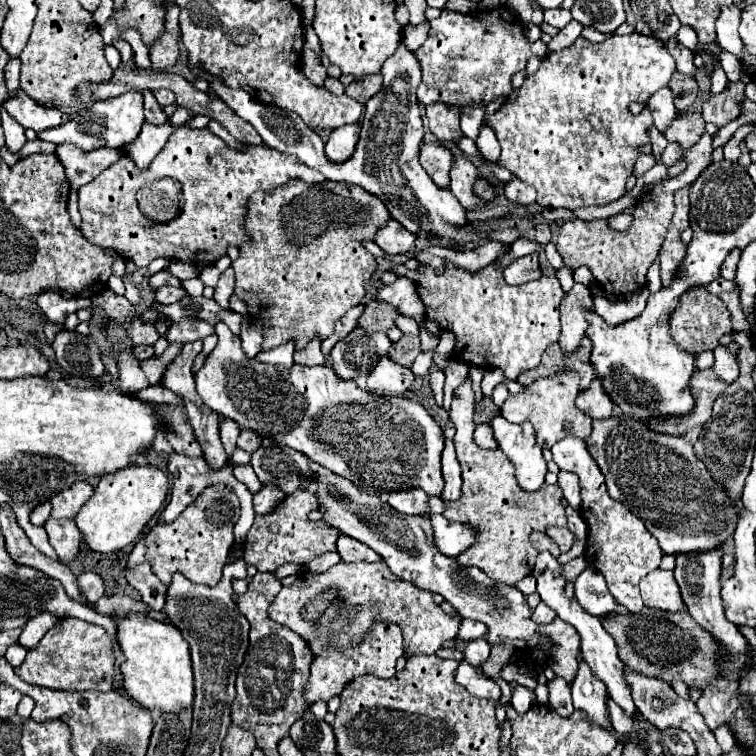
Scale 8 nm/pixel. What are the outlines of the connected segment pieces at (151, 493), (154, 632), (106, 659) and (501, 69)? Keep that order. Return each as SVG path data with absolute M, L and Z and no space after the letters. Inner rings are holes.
M126 466L110 476L102 476L92 498L80 508L74 522L90 550L106 554L132 544L150 518L162 508L168 494L168 478L154 466Z
M128 612L126 616L112 616L116 622L116 642L124 654L124 662L120 664L122 672L122 688L144 708L154 710L160 708L164 712L180 712L192 706L194 700L194 684L192 684L192 664L190 664L190 646L184 640L182 632L174 628L174 624L156 622L146 614Z
M60 618L56 626L40 640L34 652L14 668L18 676L34 686L52 690L92 690L110 692L114 688L114 648L104 628L82 622L78 618Z
M506 7L476 15L442 10L442 14L430 22L432 30L426 42L414 52L422 68L422 82L416 92L418 102L446 102L464 108L474 102L488 104L508 94L510 76L524 70L532 56L524 28L511 13Z

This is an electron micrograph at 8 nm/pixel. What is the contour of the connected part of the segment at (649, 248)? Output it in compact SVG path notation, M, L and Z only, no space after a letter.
M662 180L644 186L642 192L646 196L636 196L634 206L624 210L632 216L632 224L622 232L608 228L606 220L564 220L564 224L560 226L556 250L564 258L566 266L570 270L576 270L580 266L590 268L594 280L608 296L620 296L644 288L646 272L660 252L662 240L666 238L666 228L674 214L674 194L666 194L662 190Z

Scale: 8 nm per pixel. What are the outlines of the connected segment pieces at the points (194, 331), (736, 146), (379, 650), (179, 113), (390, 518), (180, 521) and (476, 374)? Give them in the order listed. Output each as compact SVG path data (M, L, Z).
M180 320L174 322L170 332L168 332L168 340L172 342L188 342L188 340L198 340L198 338L206 338L214 334L214 326L206 324L202 320Z
M752 124L742 126L742 128L732 136L732 140L726 142L726 146L724 146L724 158L726 158L726 160L730 160L730 162L736 162L736 160L738 160L738 156L740 156L740 142L742 142L742 138L750 132L750 128L752 128Z
M382 622L382 624L376 624L370 628L370 632L366 632L364 640L354 646L354 648L348 648L344 652L338 652L336 648L332 646L326 646L322 650L322 654L314 656L312 662L310 662L310 678L306 682L306 688L304 688L304 696L308 700L308 704L314 704L318 700L330 700L332 696L338 696L344 686L354 680L356 676L364 676L364 674L372 674L372 676L378 676L378 678L392 678L394 676L394 666L396 666L396 660L404 654L404 648L402 648L402 630L398 628L398 624L394 622Z
M178 106L178 110L170 116L170 124L172 124L172 128L180 128L186 120L190 120L190 116L194 116L194 112L192 112L192 110Z
M316 468L314 472L318 472L318 476L314 476L312 480L316 484L318 508L310 512L308 520L314 522L324 520L326 524L334 526L340 534L360 540L362 544L376 550L386 562L386 566L400 580L412 582L418 588L428 590L432 594L440 594L446 602L450 602L458 610L462 618L484 622L488 626L486 640L490 644L504 642L516 646L518 650L530 650L540 646L542 638L548 638L552 644L548 664L552 664L554 674L568 682L574 680L578 670L576 654L580 652L580 636L570 624L556 618L548 626L538 626L536 622L532 622L526 598L518 588L496 584L482 570L458 566L456 558L438 552L438 548L434 548L434 532L430 528L428 518L400 514L394 508L390 508L378 494L368 494L366 490L360 490L358 486L354 486L352 482L340 478L330 470Z
M212 484L170 524L158 522L136 542L128 556L128 566L138 562L150 562L152 572L162 584L170 584L174 572L182 572L196 584L216 586L222 576L222 568L234 544L234 524L240 518L240 506L236 494L224 484Z
M470 366L469 368L469 376L472 380L472 389L475 395L475 408L478 406L480 400L483 397L483 393L481 391L480 383L483 378L484 368L480 368L478 366Z

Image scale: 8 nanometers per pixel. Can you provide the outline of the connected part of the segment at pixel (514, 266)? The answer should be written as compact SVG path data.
M538 254L522 256L504 270L504 278L508 284L526 284L532 280L538 280L540 276L542 274L540 274L540 264L538 264Z

